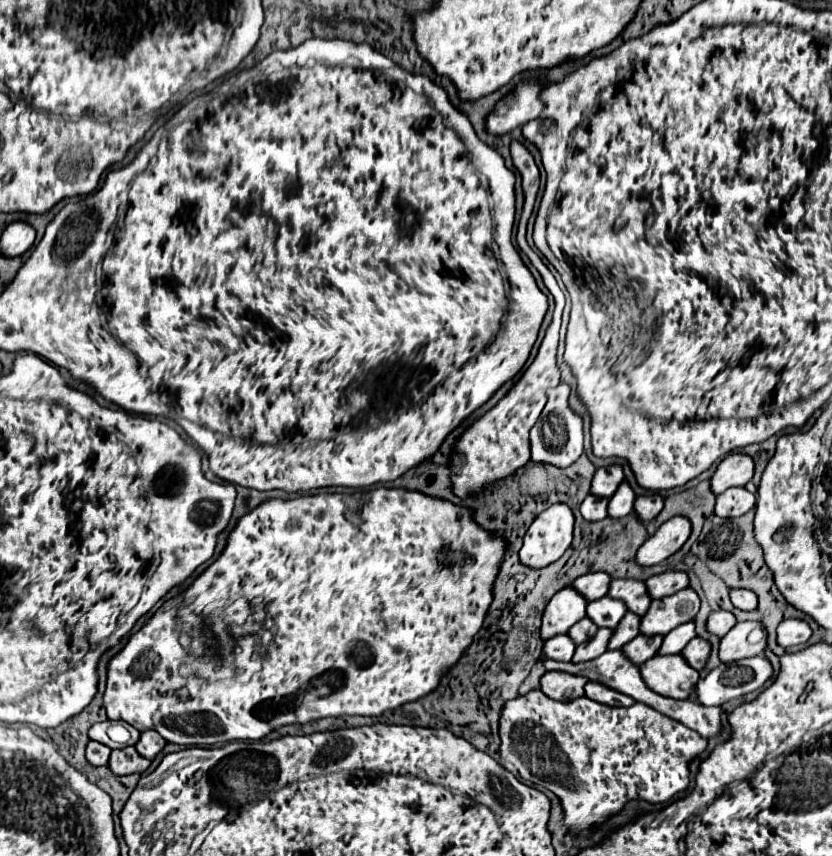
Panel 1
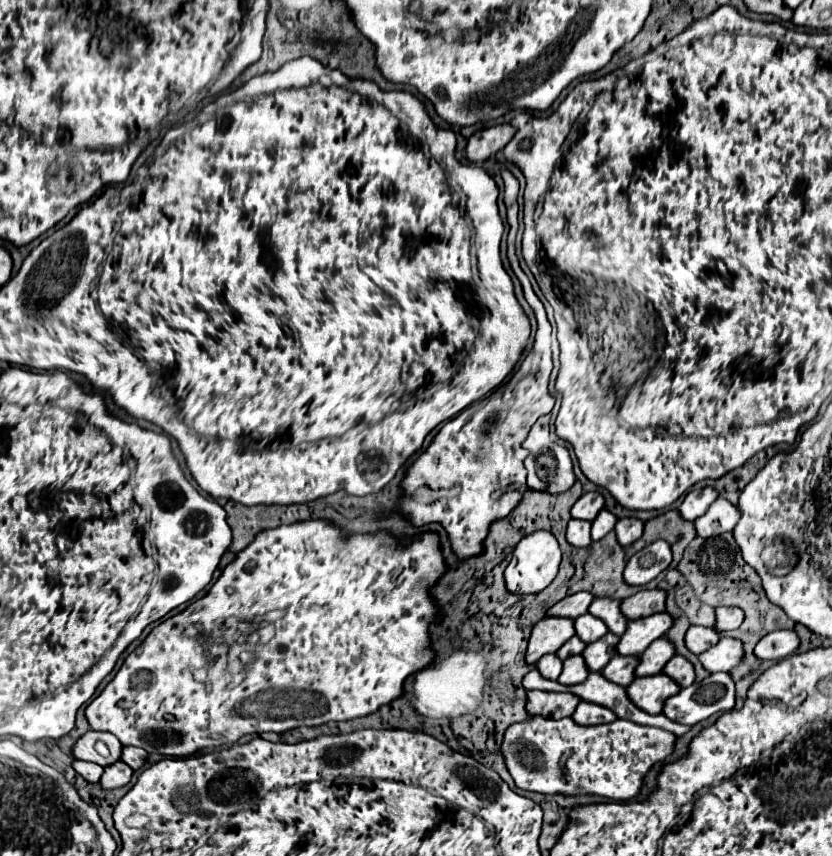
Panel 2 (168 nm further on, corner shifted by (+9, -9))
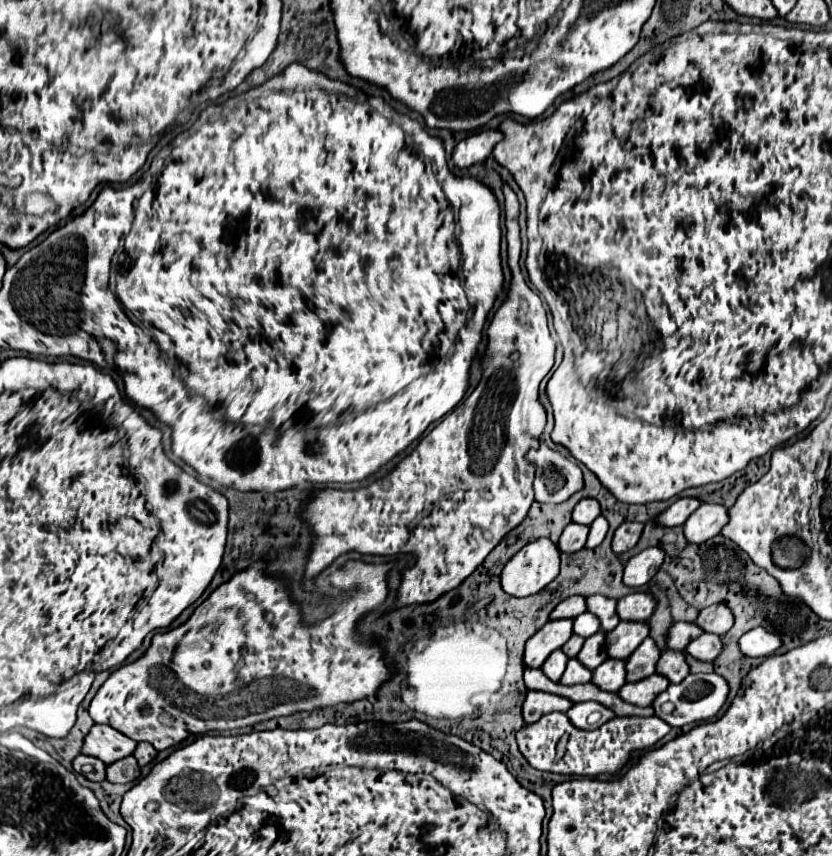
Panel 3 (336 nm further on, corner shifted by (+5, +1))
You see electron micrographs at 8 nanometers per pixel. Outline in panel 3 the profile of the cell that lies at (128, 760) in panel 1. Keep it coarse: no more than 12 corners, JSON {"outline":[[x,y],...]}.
{"outline":[[133,756],[107,766],[107,780],[127,784],[141,776]]}

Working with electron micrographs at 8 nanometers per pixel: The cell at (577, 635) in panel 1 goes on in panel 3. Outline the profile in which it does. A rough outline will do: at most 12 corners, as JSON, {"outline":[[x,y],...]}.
{"outline":[[571,636],[561,650],[567,658],[575,658],[581,650],[581,636]]}

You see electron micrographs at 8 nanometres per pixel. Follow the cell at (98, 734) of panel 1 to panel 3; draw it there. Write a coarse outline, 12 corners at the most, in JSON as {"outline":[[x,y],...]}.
{"outline":[[95,724],[81,752],[113,764],[131,756],[137,742]]}

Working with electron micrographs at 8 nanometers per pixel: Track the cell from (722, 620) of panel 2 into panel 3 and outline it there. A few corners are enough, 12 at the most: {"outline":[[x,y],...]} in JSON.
{"outline":[[725,604],[703,608],[695,624],[709,634],[723,636],[733,626]]}

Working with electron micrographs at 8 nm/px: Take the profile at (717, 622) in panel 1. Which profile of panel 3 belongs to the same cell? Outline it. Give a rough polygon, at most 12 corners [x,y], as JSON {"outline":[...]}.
{"outline":[[675,622],[667,630],[667,648],[683,650],[701,628]]}

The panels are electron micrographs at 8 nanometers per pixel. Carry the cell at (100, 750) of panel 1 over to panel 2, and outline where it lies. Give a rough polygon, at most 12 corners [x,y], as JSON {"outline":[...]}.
{"outline":[[73,760],[73,768],[87,782],[99,782],[103,768]]}

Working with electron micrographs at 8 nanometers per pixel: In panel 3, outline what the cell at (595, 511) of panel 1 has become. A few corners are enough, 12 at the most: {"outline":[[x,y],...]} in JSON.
{"outline":[[569,524],[557,548],[573,554],[585,546],[589,526]]}

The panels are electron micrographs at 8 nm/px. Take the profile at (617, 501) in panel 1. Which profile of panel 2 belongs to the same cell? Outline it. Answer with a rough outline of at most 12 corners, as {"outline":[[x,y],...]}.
{"outline":[[603,508],[593,520],[591,538],[601,540],[615,528],[617,516]]}

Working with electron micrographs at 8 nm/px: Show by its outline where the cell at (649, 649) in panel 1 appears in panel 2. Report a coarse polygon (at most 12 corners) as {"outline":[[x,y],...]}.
{"outline":[[613,656],[601,670],[615,684],[635,680],[639,656]]}

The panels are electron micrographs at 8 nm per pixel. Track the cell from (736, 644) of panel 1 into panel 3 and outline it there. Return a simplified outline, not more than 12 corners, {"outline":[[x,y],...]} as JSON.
{"outline":[[701,634],[685,652],[695,660],[713,662],[721,654],[721,638]]}

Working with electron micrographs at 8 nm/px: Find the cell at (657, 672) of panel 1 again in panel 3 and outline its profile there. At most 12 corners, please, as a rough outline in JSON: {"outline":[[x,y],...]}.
{"outline":[[661,674],[625,684],[617,694],[635,706],[651,706],[669,686]]}

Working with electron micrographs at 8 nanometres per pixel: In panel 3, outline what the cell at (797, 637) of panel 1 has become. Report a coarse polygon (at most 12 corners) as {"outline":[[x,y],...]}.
{"outline":[[753,628],[739,640],[743,656],[765,658],[781,646],[779,636]]}

